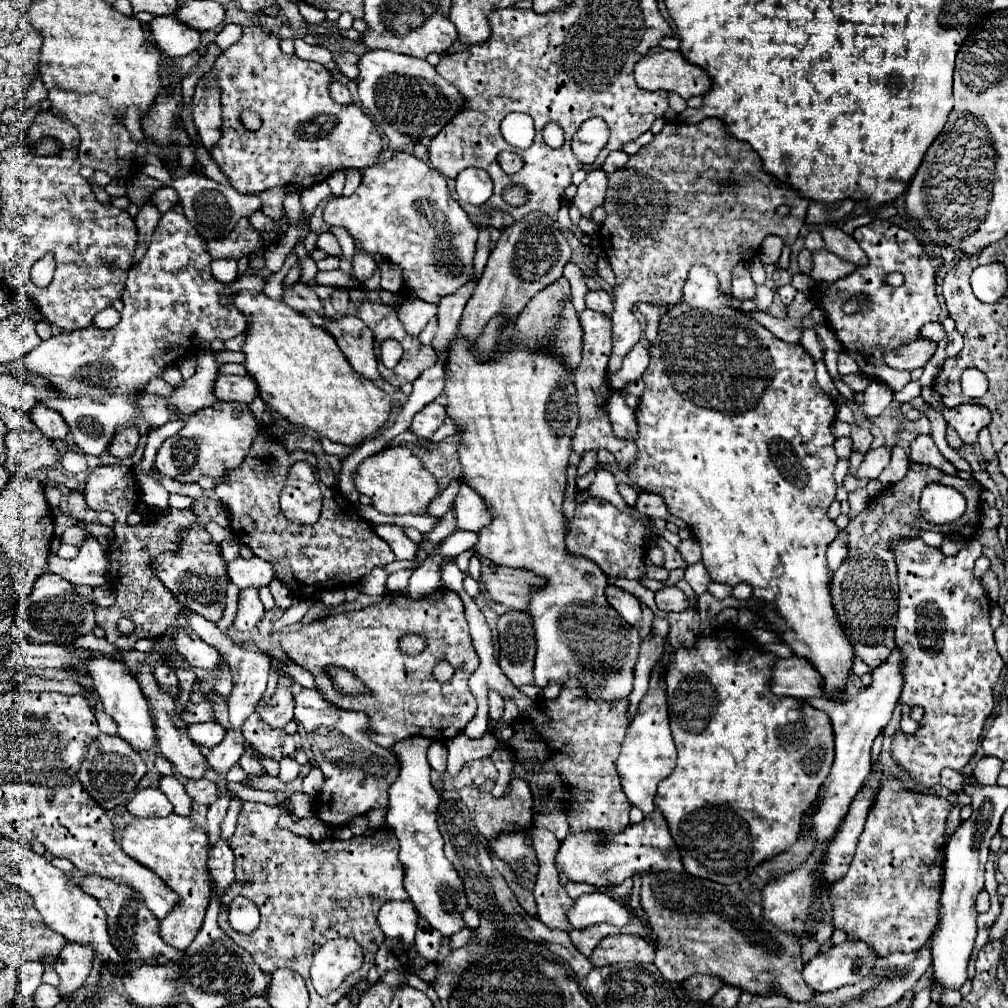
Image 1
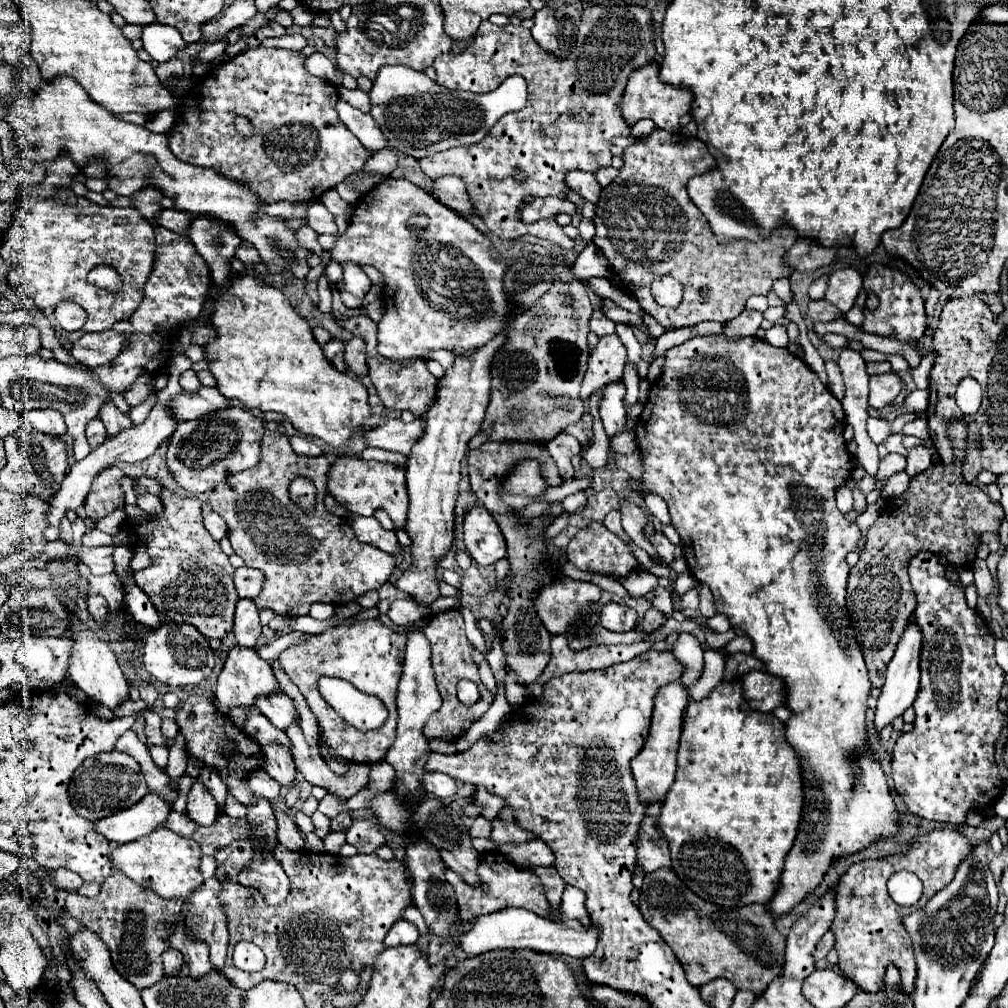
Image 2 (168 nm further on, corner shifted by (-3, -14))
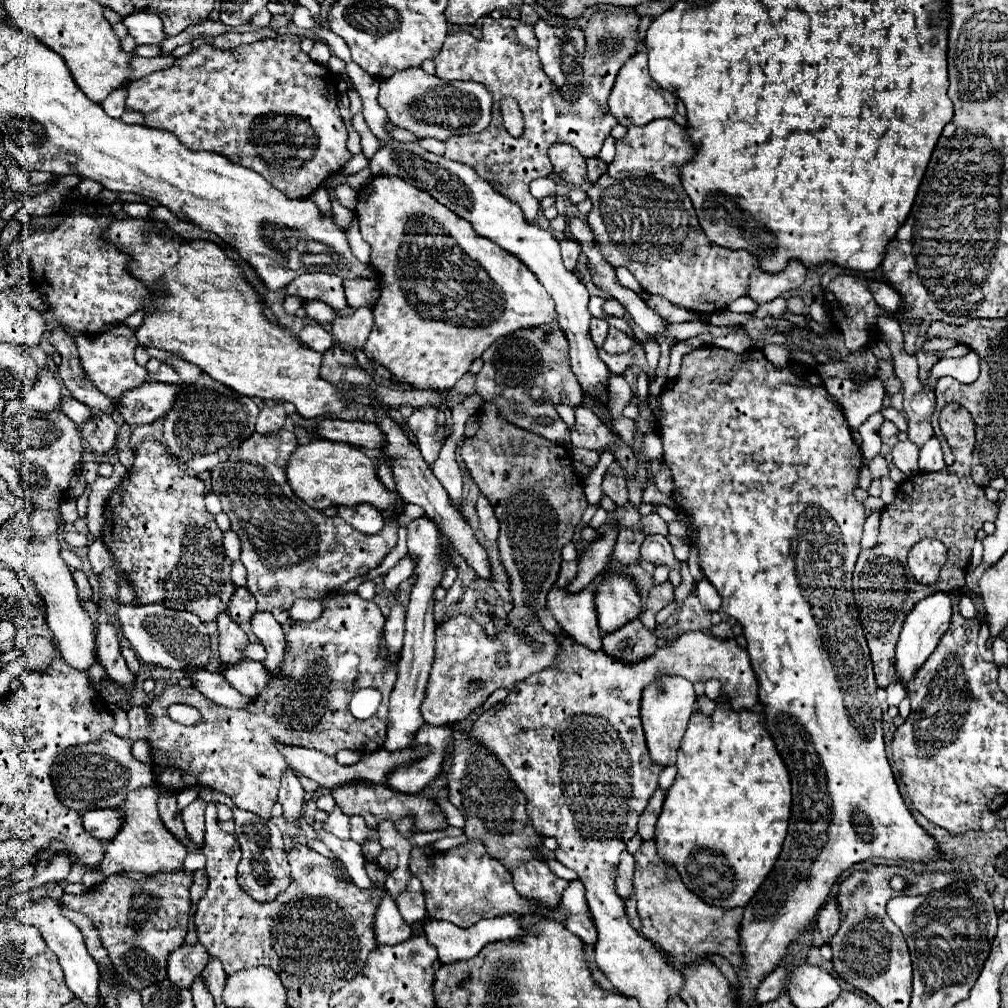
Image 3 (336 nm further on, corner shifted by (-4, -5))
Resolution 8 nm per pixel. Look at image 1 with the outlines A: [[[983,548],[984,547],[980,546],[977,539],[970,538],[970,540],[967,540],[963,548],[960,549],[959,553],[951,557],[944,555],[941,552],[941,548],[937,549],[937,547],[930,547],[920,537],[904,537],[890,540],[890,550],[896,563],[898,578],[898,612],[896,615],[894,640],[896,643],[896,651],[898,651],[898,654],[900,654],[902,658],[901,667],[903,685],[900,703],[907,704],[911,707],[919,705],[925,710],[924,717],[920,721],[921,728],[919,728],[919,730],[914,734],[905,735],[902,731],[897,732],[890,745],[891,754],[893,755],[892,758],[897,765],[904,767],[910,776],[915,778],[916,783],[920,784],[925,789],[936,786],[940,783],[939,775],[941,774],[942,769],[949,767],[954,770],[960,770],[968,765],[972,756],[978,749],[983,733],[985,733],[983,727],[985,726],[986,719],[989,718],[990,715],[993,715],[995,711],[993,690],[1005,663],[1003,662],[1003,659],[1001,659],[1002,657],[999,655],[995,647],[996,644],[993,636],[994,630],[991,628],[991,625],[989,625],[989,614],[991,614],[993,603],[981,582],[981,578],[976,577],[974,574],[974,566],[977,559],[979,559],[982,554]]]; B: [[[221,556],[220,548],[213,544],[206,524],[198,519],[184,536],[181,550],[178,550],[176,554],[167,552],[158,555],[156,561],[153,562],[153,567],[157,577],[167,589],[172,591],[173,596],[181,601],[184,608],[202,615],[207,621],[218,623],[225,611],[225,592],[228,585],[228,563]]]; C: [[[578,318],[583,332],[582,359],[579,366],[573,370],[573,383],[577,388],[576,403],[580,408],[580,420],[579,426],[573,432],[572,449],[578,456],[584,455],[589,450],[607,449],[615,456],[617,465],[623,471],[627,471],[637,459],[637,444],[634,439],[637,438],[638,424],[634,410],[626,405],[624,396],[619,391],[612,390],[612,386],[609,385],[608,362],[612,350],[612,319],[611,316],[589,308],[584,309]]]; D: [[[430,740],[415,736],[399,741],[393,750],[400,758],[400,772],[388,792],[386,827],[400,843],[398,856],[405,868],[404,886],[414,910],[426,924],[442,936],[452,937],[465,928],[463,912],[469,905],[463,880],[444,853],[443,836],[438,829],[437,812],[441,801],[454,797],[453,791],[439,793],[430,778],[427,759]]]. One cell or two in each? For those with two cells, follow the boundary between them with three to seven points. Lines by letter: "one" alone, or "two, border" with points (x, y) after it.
A: one
B: one
C: two, border (614, 391), (604, 405), (612, 431), (622, 439), (633, 440)
D: one

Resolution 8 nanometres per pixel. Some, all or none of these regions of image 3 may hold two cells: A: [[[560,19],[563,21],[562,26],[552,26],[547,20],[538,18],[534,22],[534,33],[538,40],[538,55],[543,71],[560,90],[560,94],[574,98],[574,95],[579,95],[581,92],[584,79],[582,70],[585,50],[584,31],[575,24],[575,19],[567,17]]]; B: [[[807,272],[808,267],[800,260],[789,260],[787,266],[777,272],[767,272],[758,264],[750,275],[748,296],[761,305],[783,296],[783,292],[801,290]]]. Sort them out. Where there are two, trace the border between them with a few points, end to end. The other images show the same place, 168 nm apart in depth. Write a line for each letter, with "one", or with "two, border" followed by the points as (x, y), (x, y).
A: one
B: one

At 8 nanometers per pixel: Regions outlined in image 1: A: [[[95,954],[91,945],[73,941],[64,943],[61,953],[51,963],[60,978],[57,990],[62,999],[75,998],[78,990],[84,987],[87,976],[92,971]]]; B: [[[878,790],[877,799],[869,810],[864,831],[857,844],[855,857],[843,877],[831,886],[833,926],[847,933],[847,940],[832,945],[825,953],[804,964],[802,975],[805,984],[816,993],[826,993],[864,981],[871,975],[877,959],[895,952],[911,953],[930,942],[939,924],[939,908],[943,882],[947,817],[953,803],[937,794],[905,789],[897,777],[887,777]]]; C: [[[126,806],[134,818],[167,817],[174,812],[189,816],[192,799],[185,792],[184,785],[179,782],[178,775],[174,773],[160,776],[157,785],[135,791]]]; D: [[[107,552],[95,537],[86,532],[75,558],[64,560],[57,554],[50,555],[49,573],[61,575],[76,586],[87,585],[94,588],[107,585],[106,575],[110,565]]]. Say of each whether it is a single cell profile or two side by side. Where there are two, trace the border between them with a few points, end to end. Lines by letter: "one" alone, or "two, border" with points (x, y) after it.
A: one
B: two, border (847, 938), (864, 940), (872, 946), (872, 949), (879, 957)
C: two, border (157, 785), (157, 788), (171, 803), (174, 811)
D: one

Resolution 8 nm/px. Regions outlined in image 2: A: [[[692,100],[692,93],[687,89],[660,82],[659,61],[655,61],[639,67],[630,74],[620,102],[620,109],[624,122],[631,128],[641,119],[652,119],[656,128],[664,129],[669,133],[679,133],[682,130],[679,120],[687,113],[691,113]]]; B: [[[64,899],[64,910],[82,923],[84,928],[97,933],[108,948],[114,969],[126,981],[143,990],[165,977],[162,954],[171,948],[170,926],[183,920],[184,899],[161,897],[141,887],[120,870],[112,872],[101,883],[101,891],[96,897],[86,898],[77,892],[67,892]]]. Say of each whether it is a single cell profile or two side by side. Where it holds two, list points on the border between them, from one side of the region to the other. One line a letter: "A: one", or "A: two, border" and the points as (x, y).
A: one
B: one

